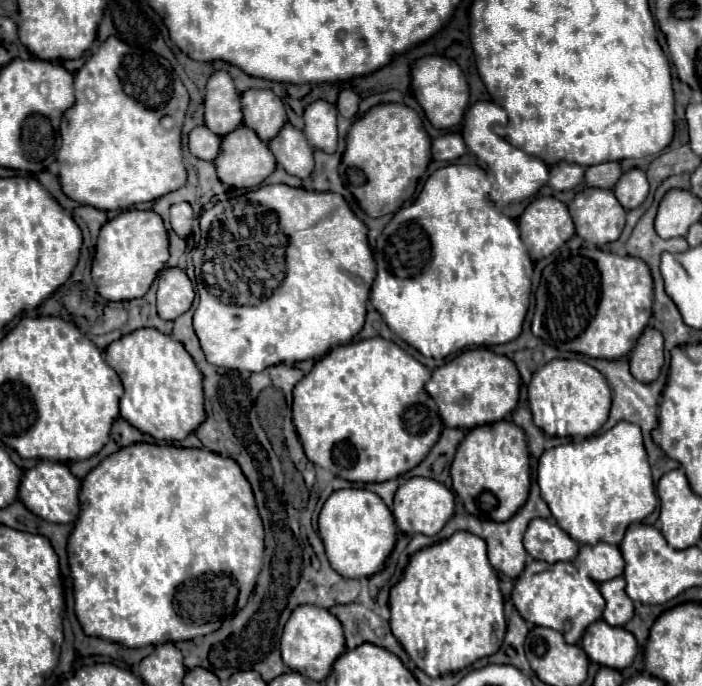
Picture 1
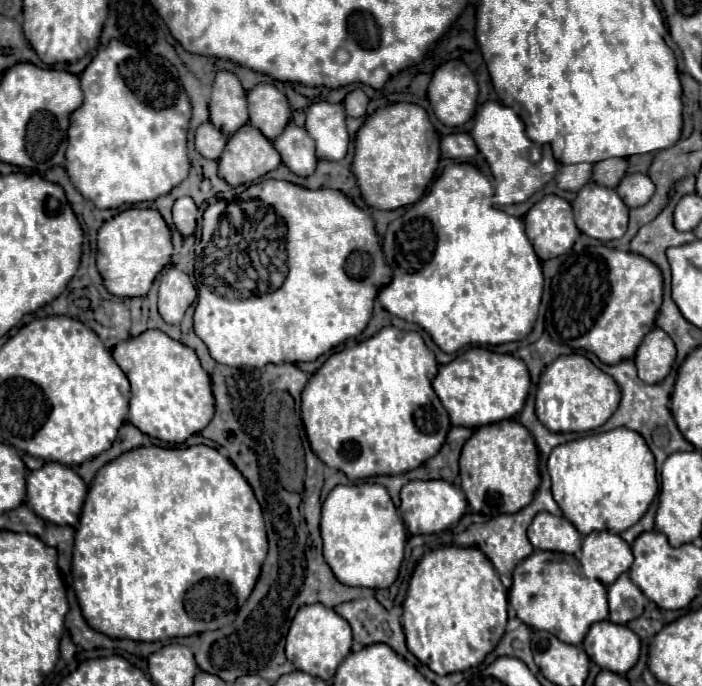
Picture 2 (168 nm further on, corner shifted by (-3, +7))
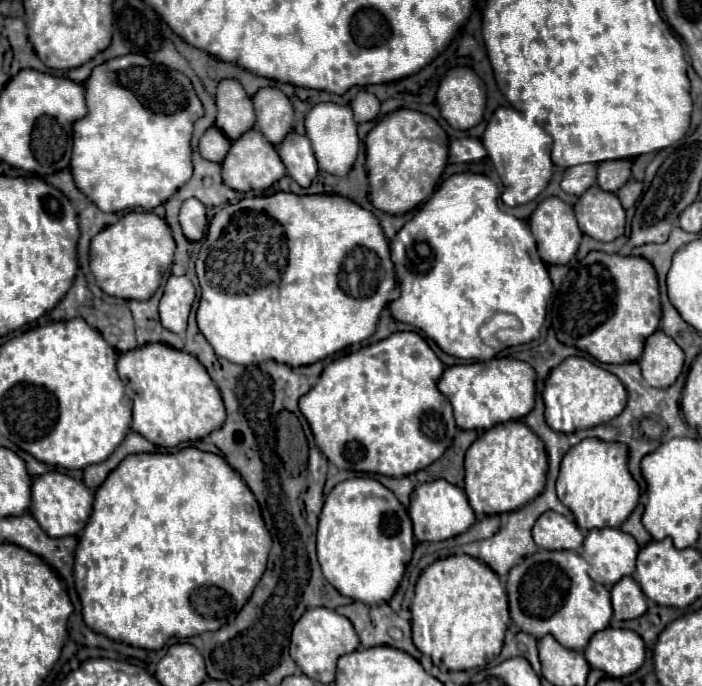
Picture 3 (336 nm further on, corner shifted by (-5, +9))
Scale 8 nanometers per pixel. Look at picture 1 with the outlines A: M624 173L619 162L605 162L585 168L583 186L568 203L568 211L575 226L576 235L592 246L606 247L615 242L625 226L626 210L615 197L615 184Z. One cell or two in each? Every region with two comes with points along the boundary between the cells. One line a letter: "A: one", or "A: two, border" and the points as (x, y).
A: two, border (583, 185), (610, 188), (612, 190)

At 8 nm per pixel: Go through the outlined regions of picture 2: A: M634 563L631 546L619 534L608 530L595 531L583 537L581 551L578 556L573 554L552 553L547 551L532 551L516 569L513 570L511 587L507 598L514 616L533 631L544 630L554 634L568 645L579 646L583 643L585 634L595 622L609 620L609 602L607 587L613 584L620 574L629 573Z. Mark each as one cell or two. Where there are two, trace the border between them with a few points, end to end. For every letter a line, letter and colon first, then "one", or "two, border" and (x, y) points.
A: two, border (578, 556), (582, 572), (588, 578), (599, 580), (607, 586)

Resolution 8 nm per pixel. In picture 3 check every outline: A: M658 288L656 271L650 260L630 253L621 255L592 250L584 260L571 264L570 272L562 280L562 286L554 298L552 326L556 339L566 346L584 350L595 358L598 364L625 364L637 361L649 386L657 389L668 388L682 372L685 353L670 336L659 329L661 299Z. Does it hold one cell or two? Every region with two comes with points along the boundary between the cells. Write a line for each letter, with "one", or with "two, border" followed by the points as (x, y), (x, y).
A: two, border (658, 329), (644, 341), (642, 353), (637, 360)

